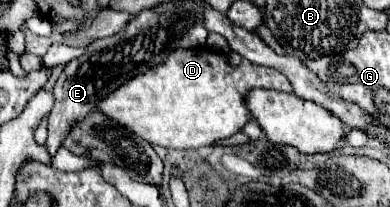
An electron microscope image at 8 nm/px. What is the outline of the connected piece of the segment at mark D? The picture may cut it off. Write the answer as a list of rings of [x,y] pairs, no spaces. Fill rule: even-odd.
[[[174,49],[164,63],[118,87],[98,105],[98,109],[110,119],[126,125],[150,145],[198,149],[228,139],[252,121],[246,107],[246,95],[256,87],[292,91],[290,81],[278,69],[254,65],[248,59],[242,59],[238,67],[232,67],[226,55],[210,49]]]

